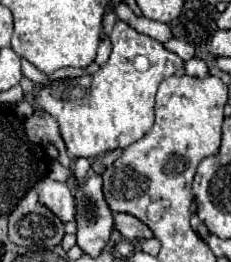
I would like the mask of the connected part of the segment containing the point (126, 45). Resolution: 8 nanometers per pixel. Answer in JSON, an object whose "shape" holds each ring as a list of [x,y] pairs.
{"shape":[[[122,20],[116,22],[110,42],[112,42],[110,60],[96,74],[50,82],[36,96],[36,104],[58,120],[60,134],[72,158],[94,158],[98,154],[104,154],[116,148],[126,148],[138,142],[142,136],[146,136],[146,132],[150,132],[154,124],[154,96],[160,82],[170,78],[178,68],[184,66],[184,60],[176,56],[174,52],[166,50],[162,42],[136,32],[130,24]]]}

